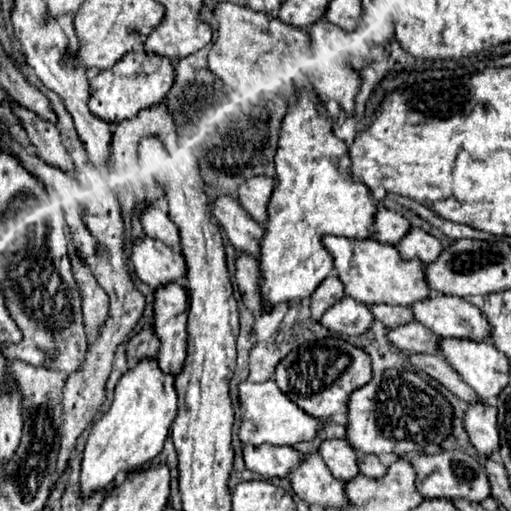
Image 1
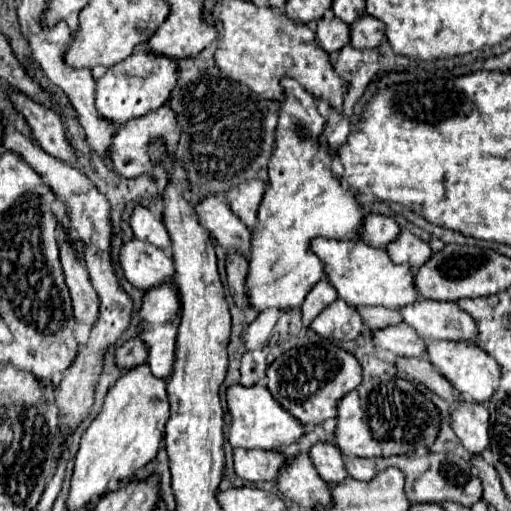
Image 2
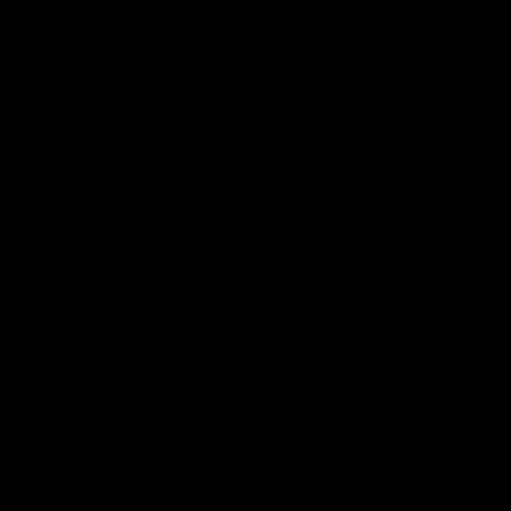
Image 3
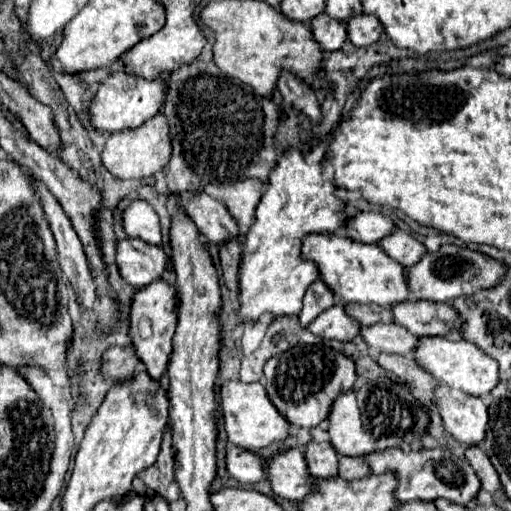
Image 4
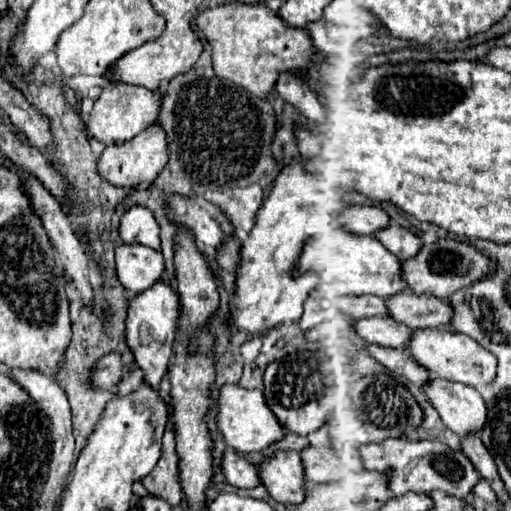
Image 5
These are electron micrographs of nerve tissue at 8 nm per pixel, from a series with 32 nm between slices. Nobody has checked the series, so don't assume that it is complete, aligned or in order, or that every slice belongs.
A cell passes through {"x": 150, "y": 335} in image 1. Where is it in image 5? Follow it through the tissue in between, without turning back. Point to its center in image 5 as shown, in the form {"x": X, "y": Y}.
{"x": 109, "y": 373}

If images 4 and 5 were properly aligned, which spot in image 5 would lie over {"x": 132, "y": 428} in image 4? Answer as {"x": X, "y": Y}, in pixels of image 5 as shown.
{"x": 132, "y": 434}

